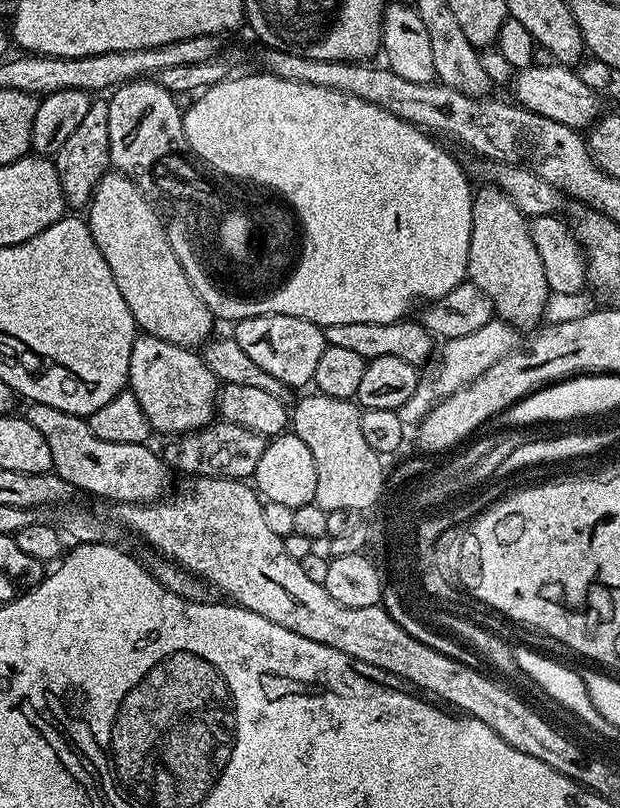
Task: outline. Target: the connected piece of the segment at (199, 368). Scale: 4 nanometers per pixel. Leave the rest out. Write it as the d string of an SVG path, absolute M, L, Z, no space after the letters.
M147 334L137 335L134 350L130 350L127 387L134 394L134 398L138 398L142 414L146 414L152 431L156 434L179 434L191 432L193 428L205 428L206 425L213 423L218 412L218 379L204 361L203 355L190 348L162 342L162 338L154 338Z

